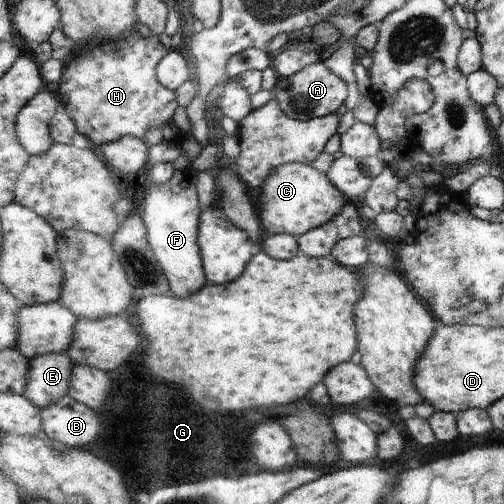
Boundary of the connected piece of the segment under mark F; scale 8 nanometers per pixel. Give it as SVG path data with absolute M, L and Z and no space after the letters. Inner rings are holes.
M192 168L177 170L172 180L152 186L140 212L148 224L150 245L168 276L171 292L182 298L196 296L210 284L201 250L203 210L196 182L198 182L196 170Z

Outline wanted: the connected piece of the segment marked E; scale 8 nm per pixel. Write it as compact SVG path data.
M68 352L46 354L32 360L29 387L25 396L40 409L50 408L69 396L76 364Z

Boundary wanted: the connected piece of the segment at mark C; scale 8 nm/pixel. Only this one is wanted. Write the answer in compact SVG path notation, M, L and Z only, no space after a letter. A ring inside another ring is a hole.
M286 164L266 179L261 190L263 204L262 213L258 218L261 227L268 234L287 233L298 238L334 220L345 207L341 190L326 177L325 173L318 172L311 165Z

